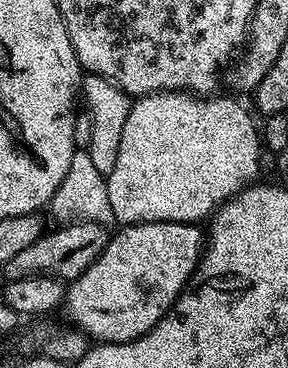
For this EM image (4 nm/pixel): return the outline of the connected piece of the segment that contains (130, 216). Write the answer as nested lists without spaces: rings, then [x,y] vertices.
[[[186,91],[151,92],[148,96],[138,97],[132,103],[129,118],[125,118],[125,130],[121,130],[121,150],[117,150],[117,162],[113,166],[111,173],[107,175],[109,206],[120,225],[152,224],[153,222],[177,222],[178,224],[203,222],[214,213],[216,208],[220,208],[225,201],[260,179],[259,152],[261,153],[261,136],[257,131],[257,124],[251,121],[252,113],[250,111],[247,113],[243,109],[243,104],[239,101],[242,99],[231,94],[226,95],[221,97],[220,100],[211,100],[215,98],[200,98],[194,94],[188,94]]]

